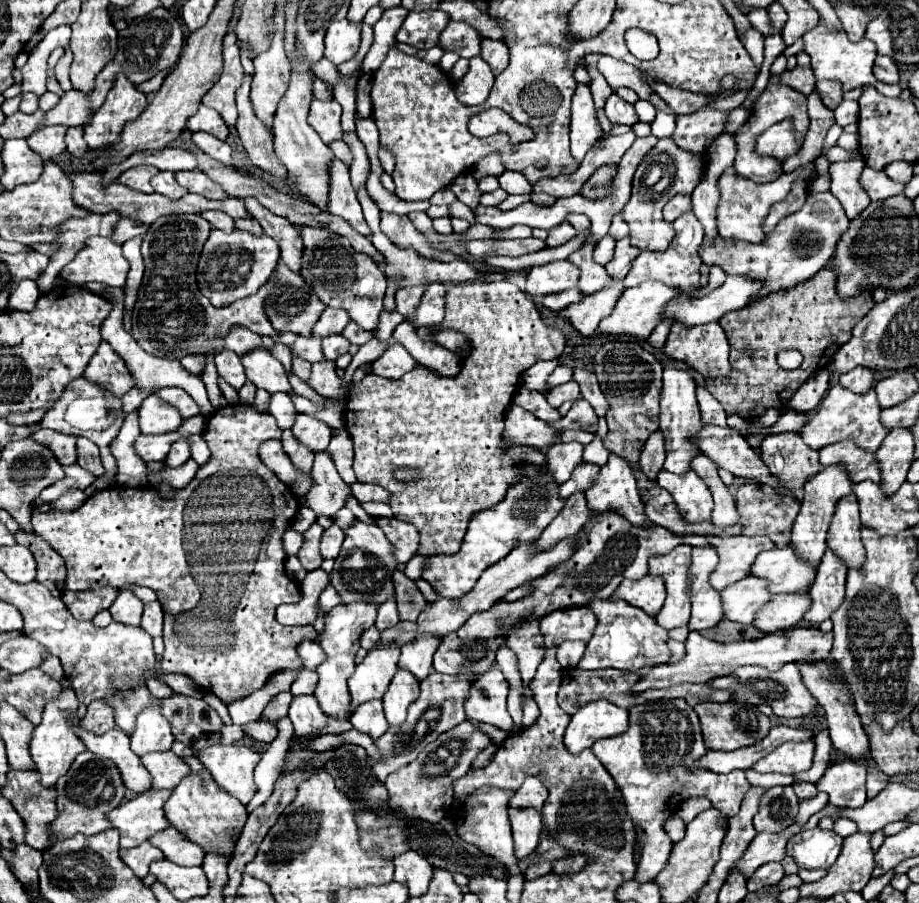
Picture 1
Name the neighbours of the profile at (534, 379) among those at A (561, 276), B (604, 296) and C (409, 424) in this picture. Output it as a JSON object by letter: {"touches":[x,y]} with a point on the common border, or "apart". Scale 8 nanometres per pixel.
{"A":"apart","B":"apart","C":{"touches":[532,365]}}

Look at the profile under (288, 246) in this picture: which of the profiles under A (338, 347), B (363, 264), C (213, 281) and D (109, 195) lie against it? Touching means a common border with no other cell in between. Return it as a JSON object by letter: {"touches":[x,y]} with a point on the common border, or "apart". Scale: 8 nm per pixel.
{"A":"apart","B":{"touches":[303,249]},"C":{"touches":[275,241]},"D":{"touches":[247,209]}}

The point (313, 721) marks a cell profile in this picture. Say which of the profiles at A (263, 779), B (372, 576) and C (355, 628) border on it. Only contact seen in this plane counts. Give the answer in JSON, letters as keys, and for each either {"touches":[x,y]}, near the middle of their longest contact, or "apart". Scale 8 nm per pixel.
{"A":{"touches":[292,724]},"B":"apart","C":{"touches":[319,706]}}

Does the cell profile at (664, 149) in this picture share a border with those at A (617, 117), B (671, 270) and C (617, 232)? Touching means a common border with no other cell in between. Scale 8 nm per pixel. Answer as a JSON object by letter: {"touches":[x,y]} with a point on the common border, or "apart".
{"A":"apart","B":{"touches":[668,245]},"C":{"touches":[625,223]}}

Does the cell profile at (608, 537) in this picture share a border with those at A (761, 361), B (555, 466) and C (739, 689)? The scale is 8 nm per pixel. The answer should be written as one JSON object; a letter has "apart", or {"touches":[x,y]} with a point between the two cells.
{"A":"apart","B":"apart","C":"apart"}

